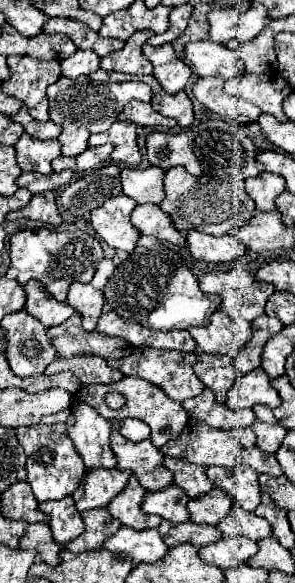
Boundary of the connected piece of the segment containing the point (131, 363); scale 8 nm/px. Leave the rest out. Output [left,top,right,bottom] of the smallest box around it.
[108,347,204,401]

